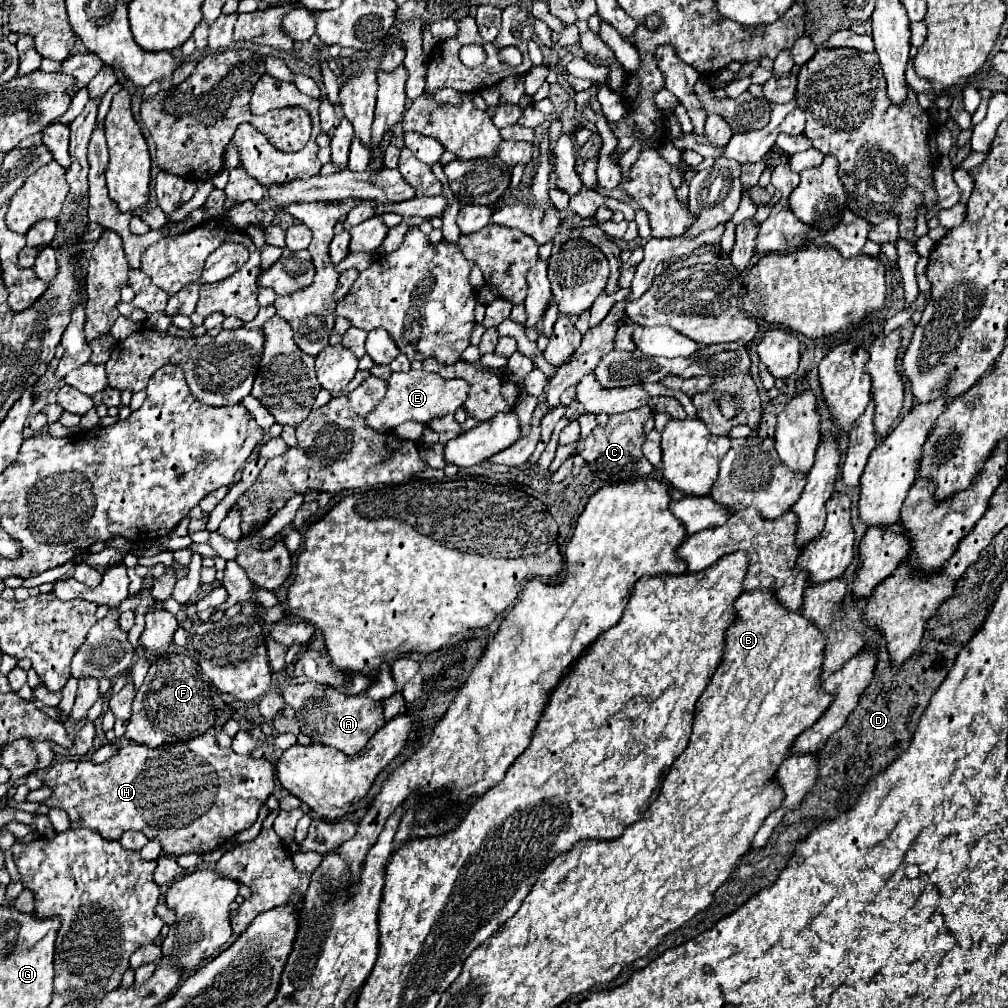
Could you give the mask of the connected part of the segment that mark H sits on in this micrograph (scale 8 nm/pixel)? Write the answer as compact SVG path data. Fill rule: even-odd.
M206 731L196 739L156 749L130 743L100 765L88 759L60 761L46 771L44 785L52 789L44 805L66 811L72 827L96 829L106 839L120 839L124 831L134 829L142 831L148 839L160 841L166 855L204 855L256 821L260 807L274 793L274 765L266 757L256 759L252 755L238 755L230 747L220 747L214 731Z

